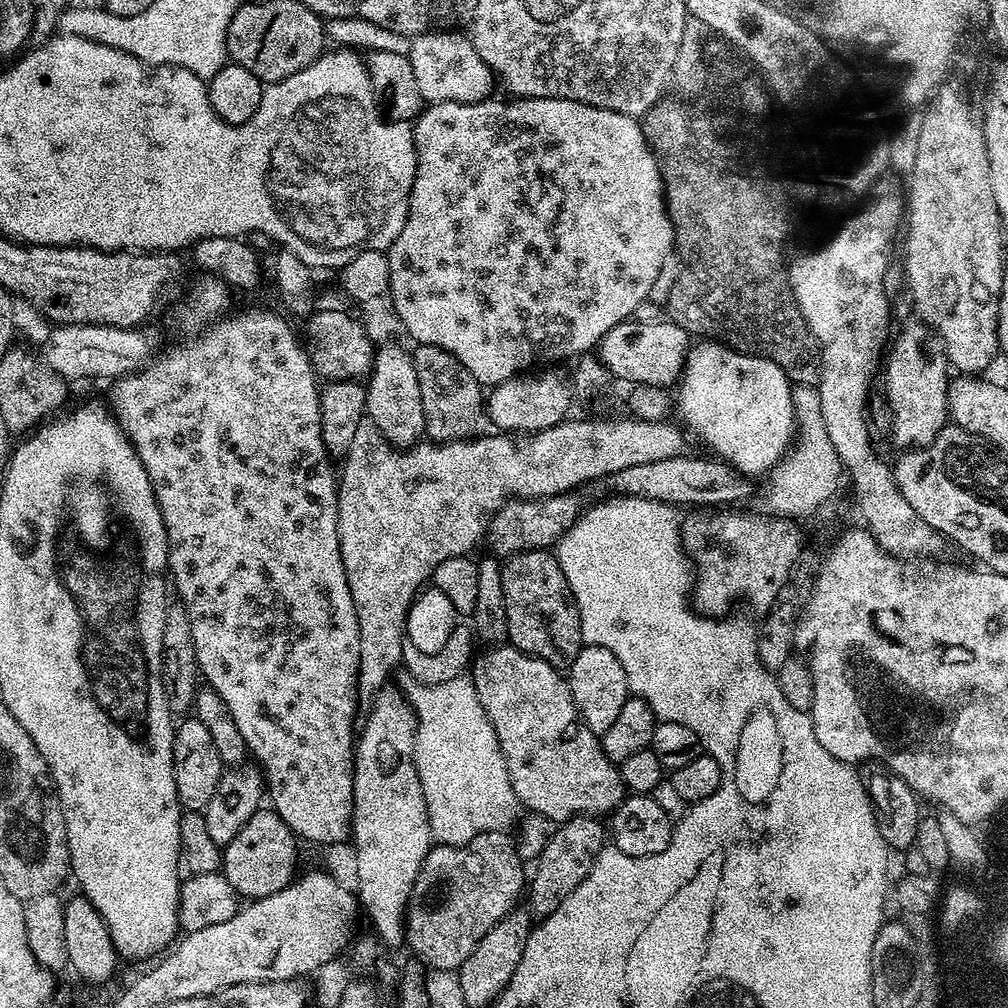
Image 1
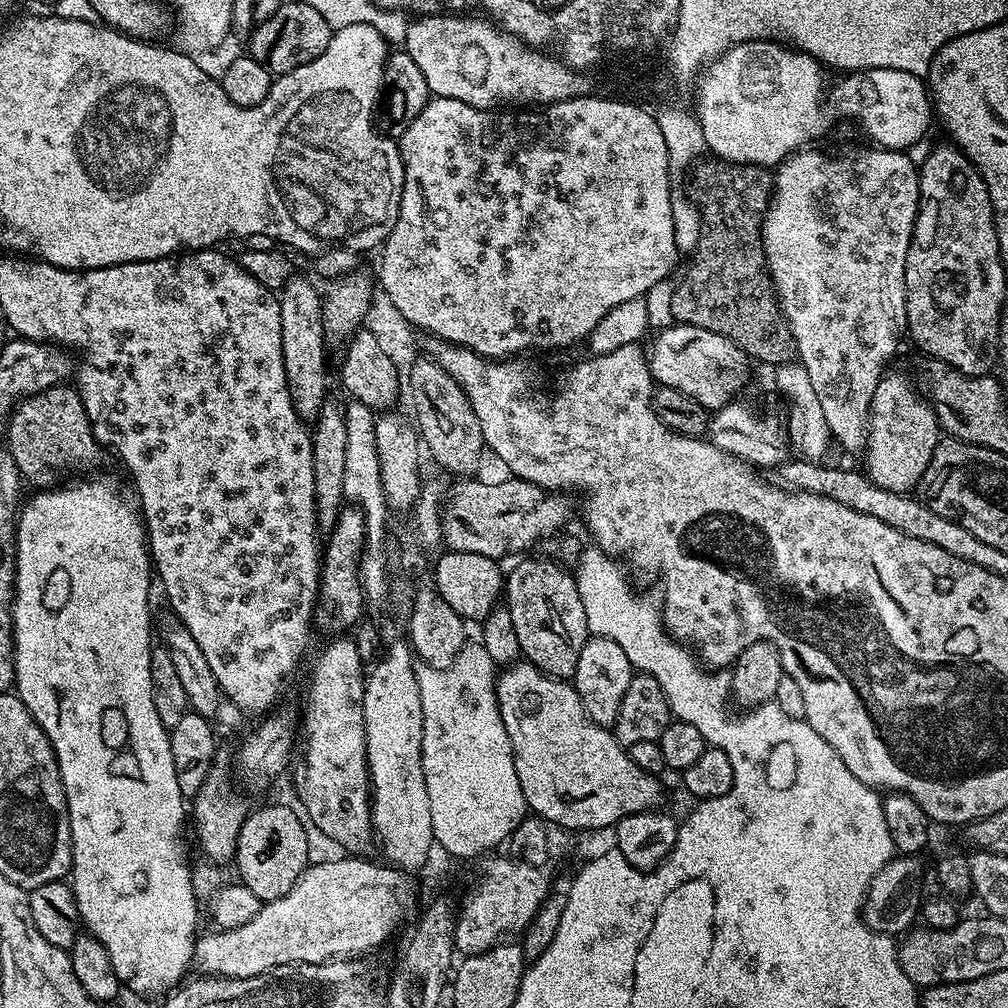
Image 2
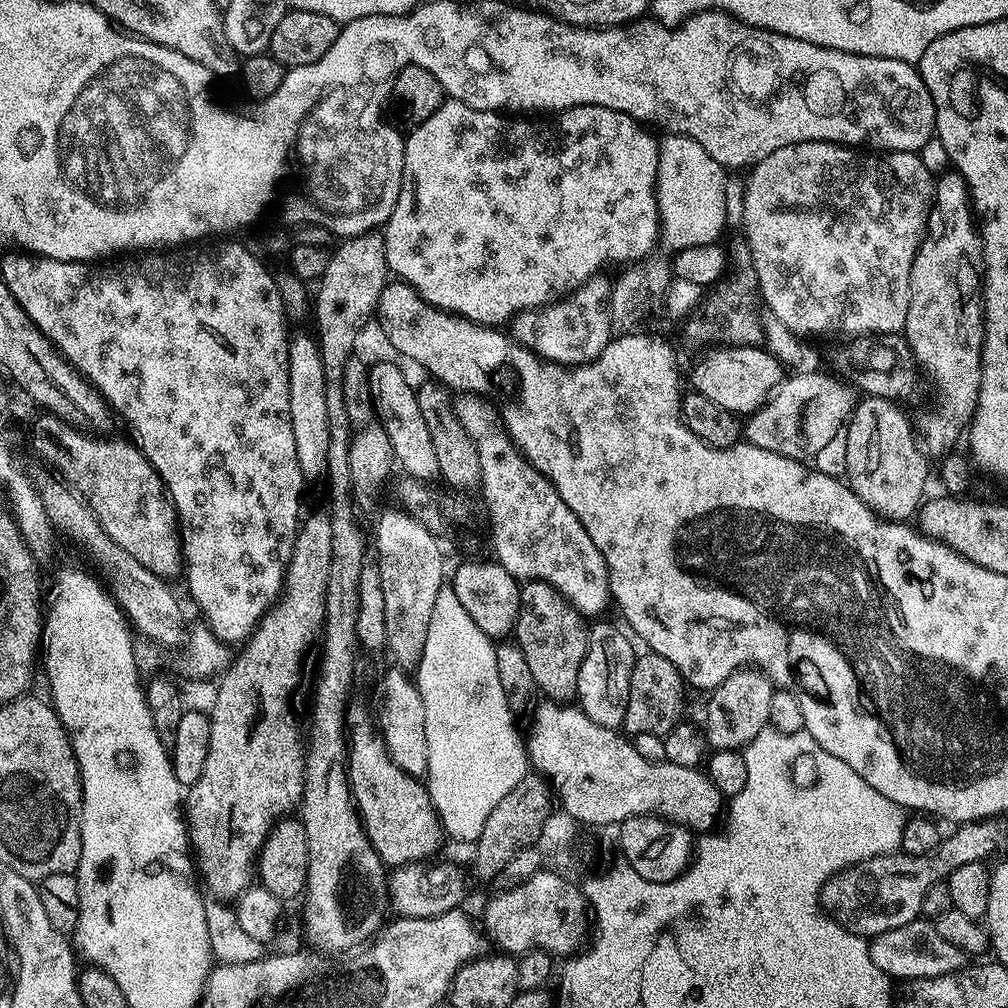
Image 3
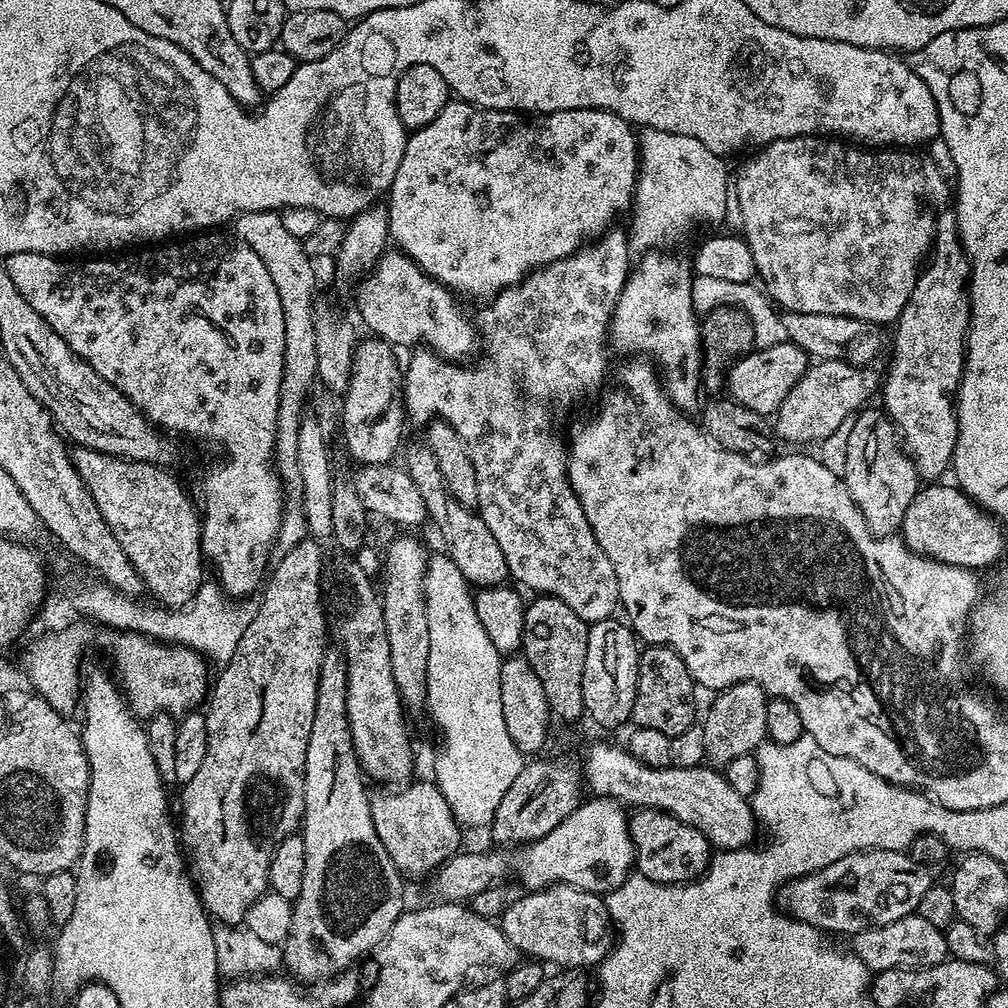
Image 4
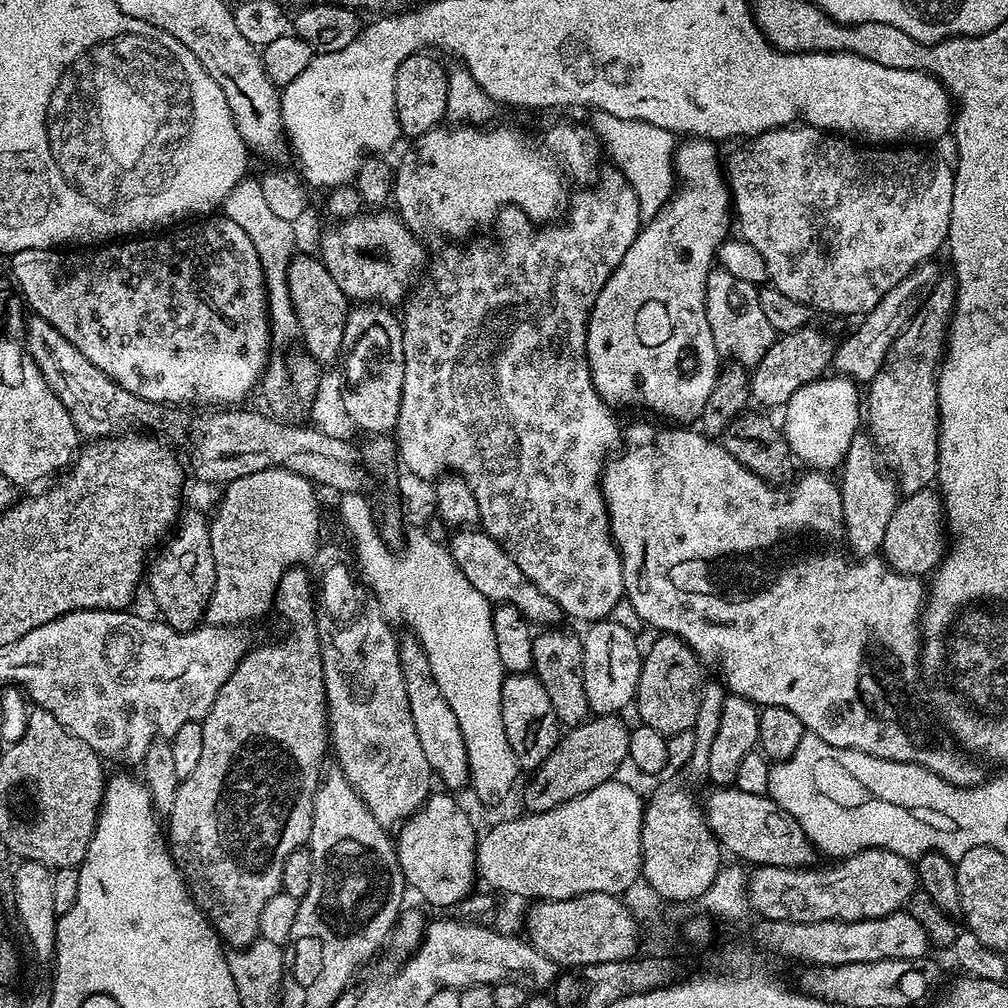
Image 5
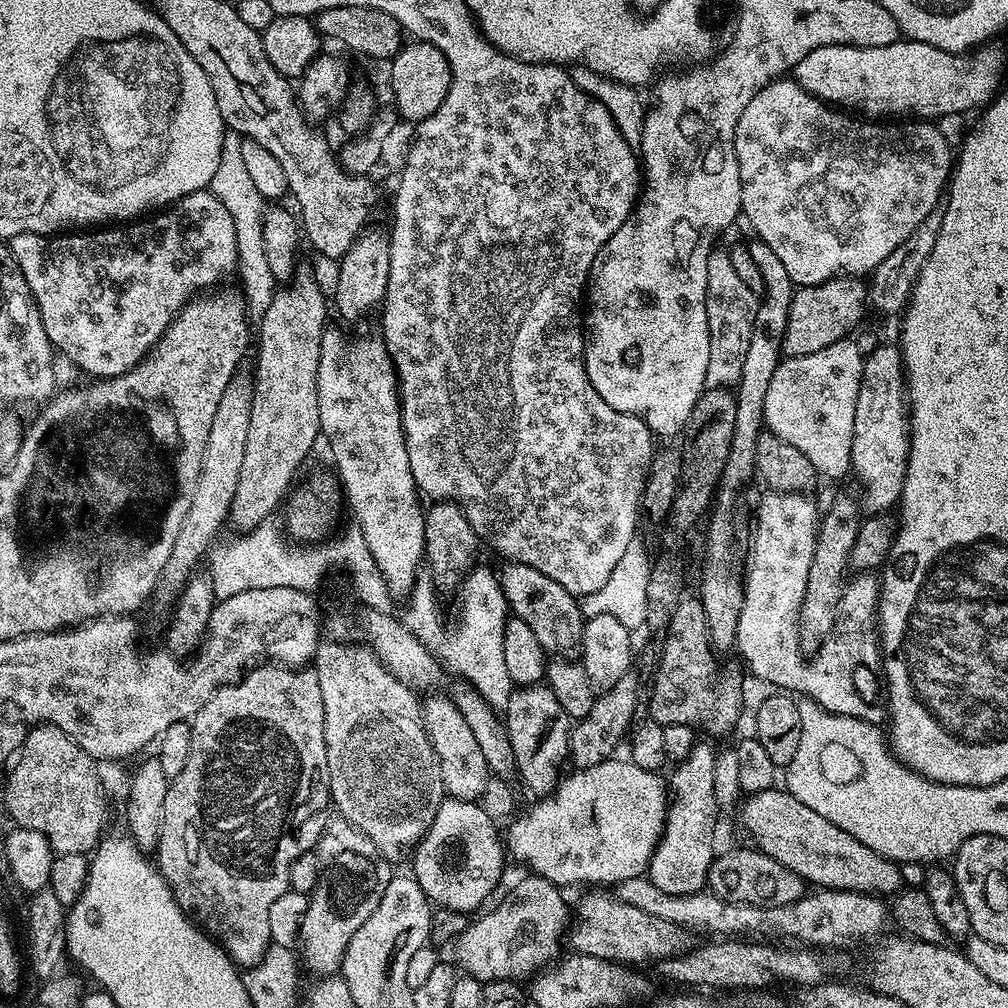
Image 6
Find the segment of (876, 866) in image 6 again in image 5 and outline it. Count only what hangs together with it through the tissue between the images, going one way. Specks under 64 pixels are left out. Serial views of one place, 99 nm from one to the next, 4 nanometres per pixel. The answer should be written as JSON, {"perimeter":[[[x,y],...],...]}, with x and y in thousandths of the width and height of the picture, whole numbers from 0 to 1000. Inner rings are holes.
{"perimeter":[[[714,780],[702,790],[700,813],[706,826],[719,842],[734,853],[743,853],[746,859],[772,859],[792,861],[807,856],[808,838],[794,822],[787,810],[776,805],[769,794],[762,790],[740,788],[728,780]]]}

